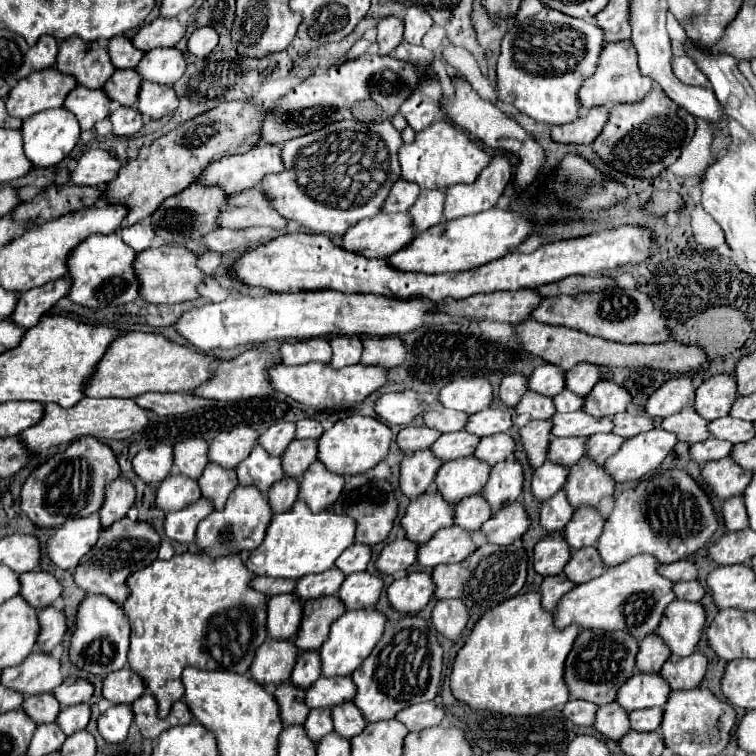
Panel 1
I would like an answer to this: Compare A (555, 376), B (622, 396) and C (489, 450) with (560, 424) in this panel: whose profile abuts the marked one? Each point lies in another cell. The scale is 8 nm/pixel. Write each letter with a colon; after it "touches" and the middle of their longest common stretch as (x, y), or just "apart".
A: apart
B: touches (594, 416)
C: apart

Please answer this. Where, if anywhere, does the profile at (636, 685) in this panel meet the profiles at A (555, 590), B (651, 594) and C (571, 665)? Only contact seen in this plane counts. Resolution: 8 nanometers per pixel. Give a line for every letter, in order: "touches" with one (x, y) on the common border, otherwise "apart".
A: apart
B: apart
C: touches (623, 683)

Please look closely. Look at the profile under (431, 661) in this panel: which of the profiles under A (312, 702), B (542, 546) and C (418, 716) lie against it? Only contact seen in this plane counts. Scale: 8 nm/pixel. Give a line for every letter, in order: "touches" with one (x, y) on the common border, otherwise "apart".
A: touches (354, 685)
B: apart
C: touches (411, 705)

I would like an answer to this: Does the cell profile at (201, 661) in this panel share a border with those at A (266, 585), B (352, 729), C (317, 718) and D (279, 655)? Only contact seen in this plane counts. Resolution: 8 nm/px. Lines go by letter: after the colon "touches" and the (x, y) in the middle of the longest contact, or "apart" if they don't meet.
A: touches (255, 589)
B: apart
C: apart
D: touches (254, 655)

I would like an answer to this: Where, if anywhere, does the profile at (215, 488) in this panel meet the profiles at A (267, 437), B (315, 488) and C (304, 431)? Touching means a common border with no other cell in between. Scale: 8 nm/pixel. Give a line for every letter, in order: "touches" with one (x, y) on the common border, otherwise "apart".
A: apart
B: apart
C: apart

